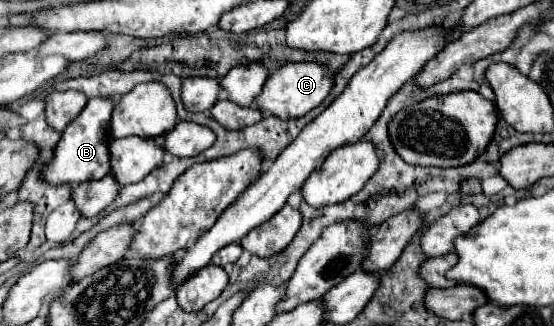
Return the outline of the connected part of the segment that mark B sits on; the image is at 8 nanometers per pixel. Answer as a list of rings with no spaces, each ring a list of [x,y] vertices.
[[[94,97],[86,103],[82,113],[64,129],[62,139],[56,145],[54,159],[44,169],[42,177],[50,183],[86,183],[94,179],[102,179],[108,173],[110,165],[110,149],[108,149],[108,121],[114,111],[116,99]]]

